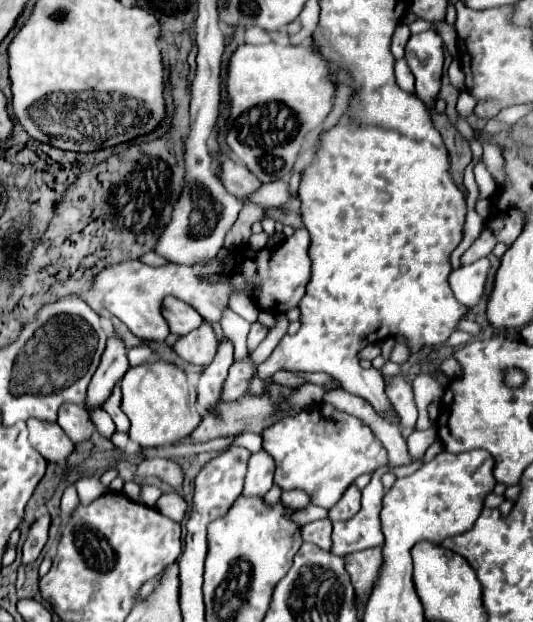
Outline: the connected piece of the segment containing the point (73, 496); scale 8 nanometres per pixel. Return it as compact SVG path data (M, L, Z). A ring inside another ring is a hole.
M74 485L68 486L61 498L60 509L64 515L72 515L77 506L80 504L79 496Z

